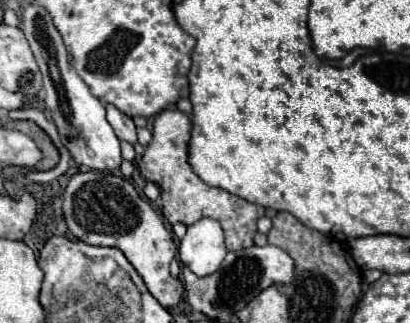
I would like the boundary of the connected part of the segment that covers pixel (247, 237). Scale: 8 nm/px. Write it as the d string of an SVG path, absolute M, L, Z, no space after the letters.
M170 107L164 109L154 117L154 131L152 131L152 141L146 147L146 153L138 165L140 173L158 185L162 193L162 215L174 225L174 223L184 223L192 225L202 217L212 217L216 219L226 235L226 247L228 251L238 251L254 245L254 235L256 235L256 221L264 215L264 207L250 203L246 199L240 199L224 189L216 189L206 185L192 169L188 161L188 143L190 143L190 133L192 133L192 119Z

